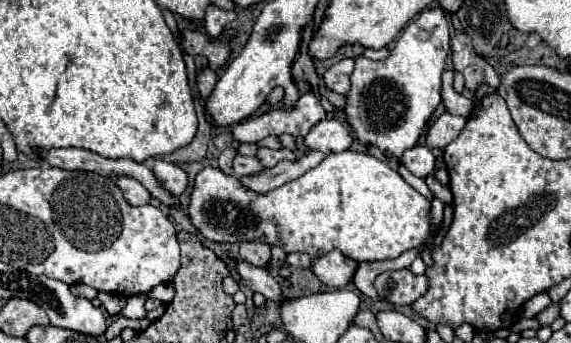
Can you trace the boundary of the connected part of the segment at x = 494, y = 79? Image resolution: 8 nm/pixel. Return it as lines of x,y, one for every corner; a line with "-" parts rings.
460,32
454,34
452,60
454,60
454,70
460,72
466,80
466,90
476,92
480,84
488,84
492,88
500,86
500,76
482,56
474,52
470,38
466,34
460,34

